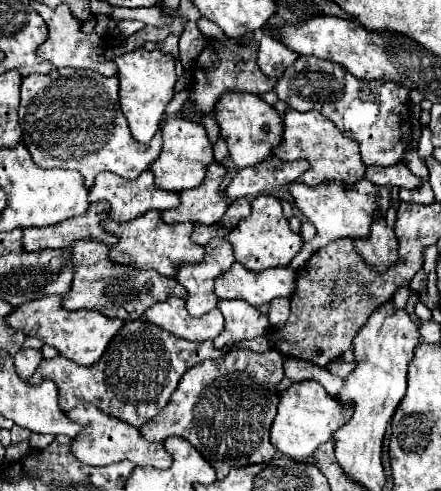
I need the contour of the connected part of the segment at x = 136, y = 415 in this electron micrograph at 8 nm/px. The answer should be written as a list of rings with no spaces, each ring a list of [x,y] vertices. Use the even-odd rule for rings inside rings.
[[[144,318],[126,322],[126,326],[114,336],[108,352],[100,358],[98,364],[88,368],[78,366],[62,356],[42,360],[38,370],[32,374],[30,384],[40,384],[44,378],[50,378],[58,384],[62,410],[68,412],[82,402],[90,402],[106,414],[140,428],[168,404],[172,392],[188,368],[208,358],[216,360],[226,354],[226,350],[218,350],[214,342],[186,342],[184,338],[174,338],[174,334],[158,330],[158,326],[146,322]]]

